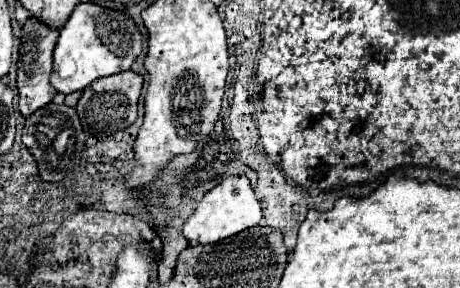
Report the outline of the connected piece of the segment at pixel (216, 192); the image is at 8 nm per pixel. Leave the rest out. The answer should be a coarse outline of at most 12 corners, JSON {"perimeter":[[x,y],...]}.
{"perimeter":[[226,177],[202,197],[182,233],[216,243],[262,219],[250,181]]}

